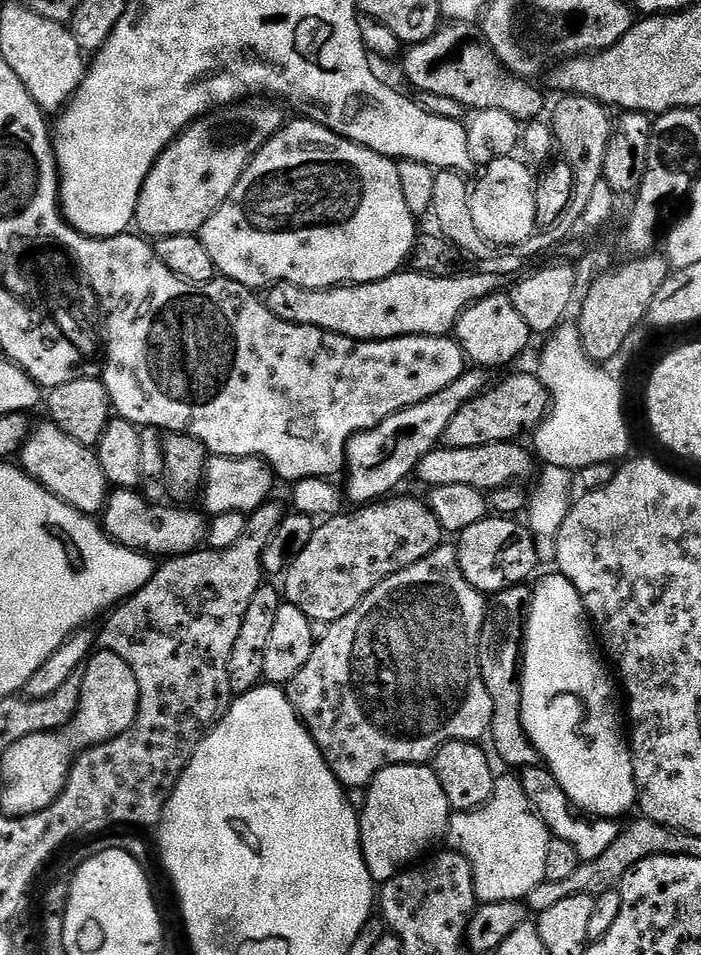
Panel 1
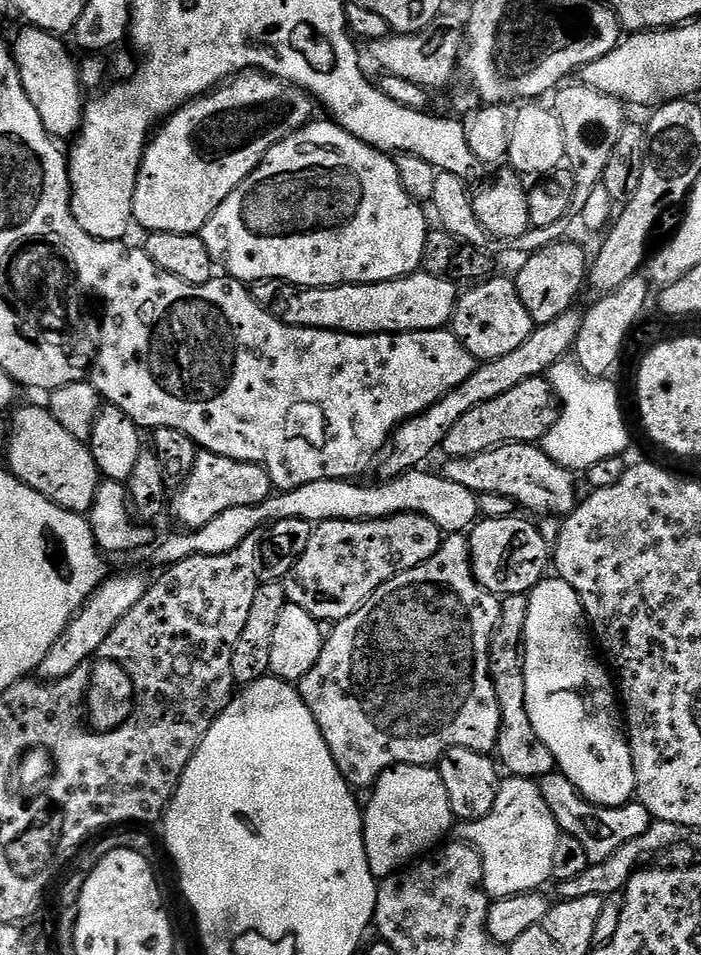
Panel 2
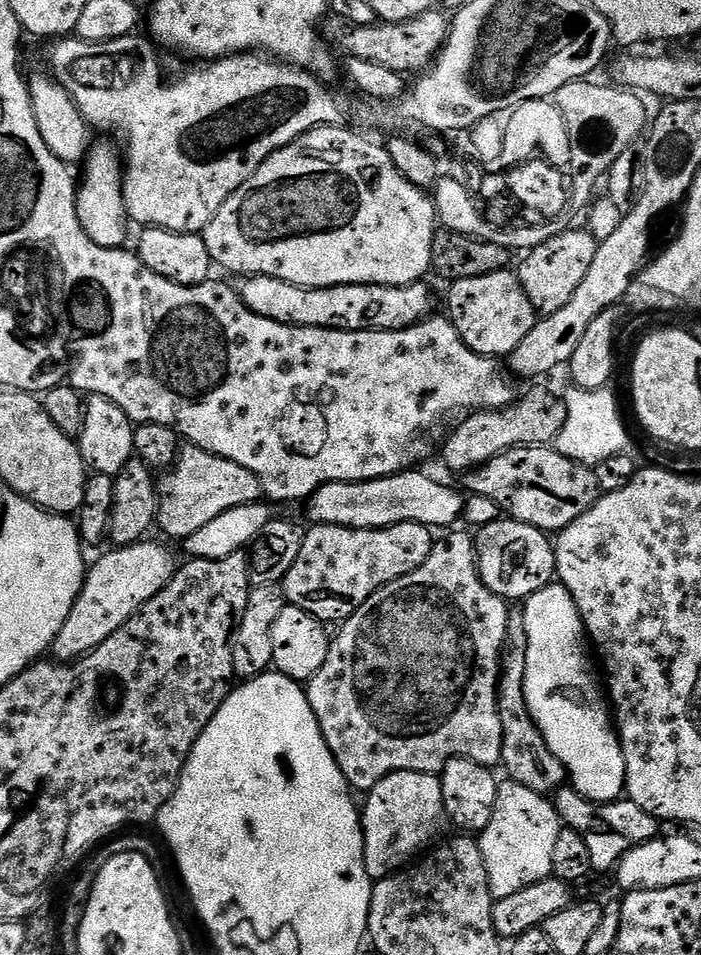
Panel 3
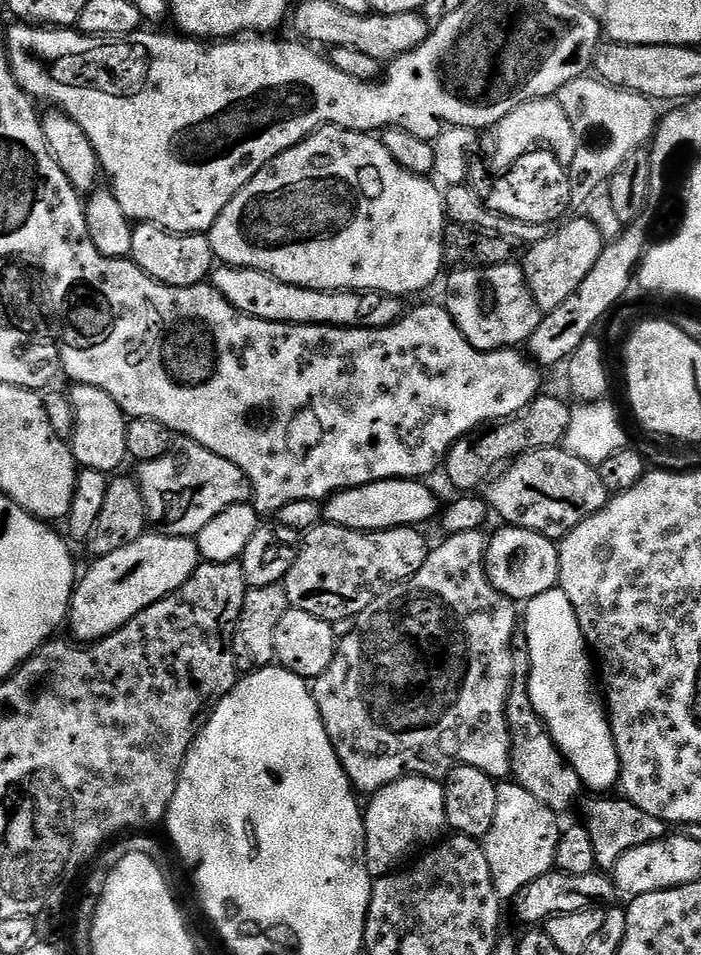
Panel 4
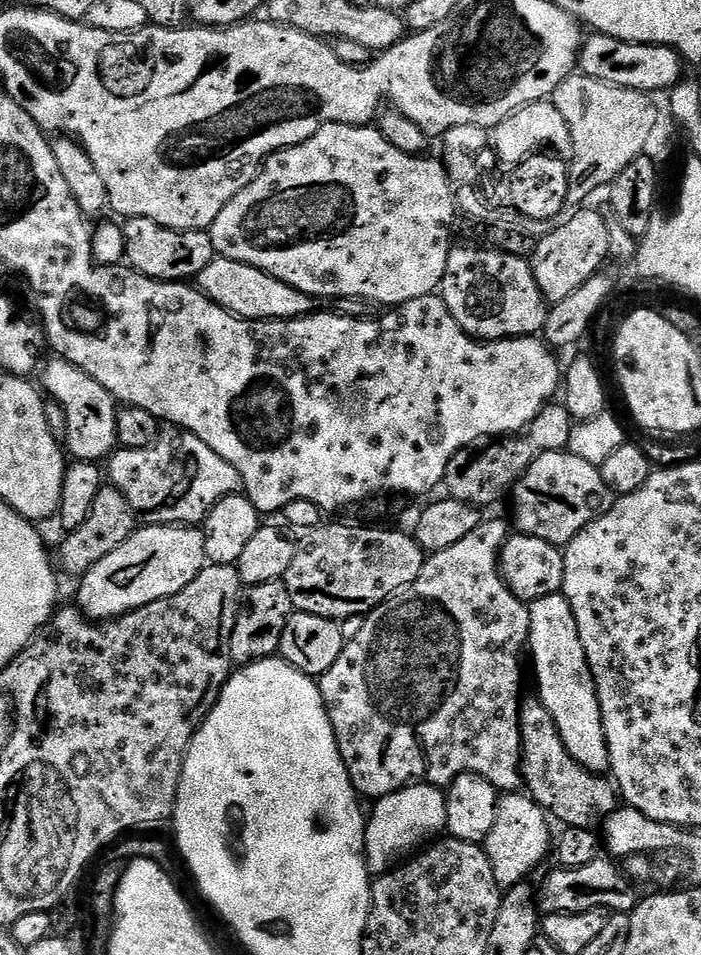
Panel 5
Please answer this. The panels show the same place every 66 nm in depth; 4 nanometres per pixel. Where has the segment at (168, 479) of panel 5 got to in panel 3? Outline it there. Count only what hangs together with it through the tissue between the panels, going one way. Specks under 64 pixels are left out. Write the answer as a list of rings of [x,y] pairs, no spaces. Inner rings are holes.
[[[184,446],[176,463],[159,477],[156,485],[156,523],[159,531],[173,536],[177,542],[183,542],[220,514],[259,501],[261,496],[260,479],[246,470],[246,466],[238,466],[238,462],[215,456],[205,448]]]

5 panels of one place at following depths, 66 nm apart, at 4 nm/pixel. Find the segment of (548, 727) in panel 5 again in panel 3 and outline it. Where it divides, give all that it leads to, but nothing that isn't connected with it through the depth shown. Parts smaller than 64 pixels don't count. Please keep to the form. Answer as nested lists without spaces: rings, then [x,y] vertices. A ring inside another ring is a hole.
[[[516,606],[509,611],[504,648],[500,651],[500,689],[498,708],[502,718],[502,758],[500,764],[505,768],[507,779],[526,786],[541,794],[555,794],[565,787],[568,772],[562,762],[550,750],[546,738],[538,730],[530,710],[526,706],[526,618],[523,607]]]

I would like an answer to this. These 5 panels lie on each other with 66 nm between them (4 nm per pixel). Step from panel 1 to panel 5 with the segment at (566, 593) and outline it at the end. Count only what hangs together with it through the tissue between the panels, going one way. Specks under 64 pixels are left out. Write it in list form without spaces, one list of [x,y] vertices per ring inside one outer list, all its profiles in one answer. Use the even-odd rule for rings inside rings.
[[[563,594],[547,596],[531,601],[530,630],[527,647],[532,648],[532,664],[536,667],[536,684],[540,701],[550,710],[558,726],[558,734],[577,762],[586,770],[601,774],[609,771],[610,754],[606,746],[606,734],[602,730],[602,710],[598,706],[598,694],[590,666],[586,662],[586,650],[582,650],[582,638]]]

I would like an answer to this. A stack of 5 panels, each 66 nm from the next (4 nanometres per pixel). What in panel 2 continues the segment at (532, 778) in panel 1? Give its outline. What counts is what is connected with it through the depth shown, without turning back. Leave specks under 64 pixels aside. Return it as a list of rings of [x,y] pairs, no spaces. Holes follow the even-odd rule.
[[[559,770],[540,777],[538,781],[542,799],[549,807],[550,814],[561,832],[570,834],[570,838],[578,838],[578,843],[586,850],[589,864],[597,864],[618,846],[626,846],[626,842],[634,842],[634,838],[642,838],[653,822],[653,818],[638,802],[629,802],[617,808],[607,808],[601,804],[592,804],[577,792],[576,788],[560,773]]]

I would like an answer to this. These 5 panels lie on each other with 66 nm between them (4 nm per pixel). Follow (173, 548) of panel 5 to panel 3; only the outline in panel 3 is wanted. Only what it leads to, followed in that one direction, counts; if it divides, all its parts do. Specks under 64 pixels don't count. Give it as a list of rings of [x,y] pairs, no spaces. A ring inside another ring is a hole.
[[[148,543],[130,544],[126,548],[111,550],[93,568],[91,565],[87,569],[82,590],[50,649],[57,661],[79,660],[81,656],[87,656],[102,646],[102,642],[106,642],[114,630],[122,627],[143,604],[150,602],[154,594],[161,592],[171,582],[178,560],[162,545]]]

